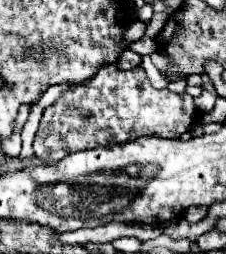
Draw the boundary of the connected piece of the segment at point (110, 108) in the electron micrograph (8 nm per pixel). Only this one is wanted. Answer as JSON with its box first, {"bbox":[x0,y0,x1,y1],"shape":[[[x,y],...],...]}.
{"bbox":[34,65,200,163],"shape":[[[106,65],[96,77],[66,89],[44,111],[34,137],[34,153],[44,163],[56,163],[74,151],[126,143],[138,137],[178,139],[196,119],[200,119],[200,113],[188,93],[178,95],[168,89],[154,89],[142,67],[120,71],[116,65]]]}

